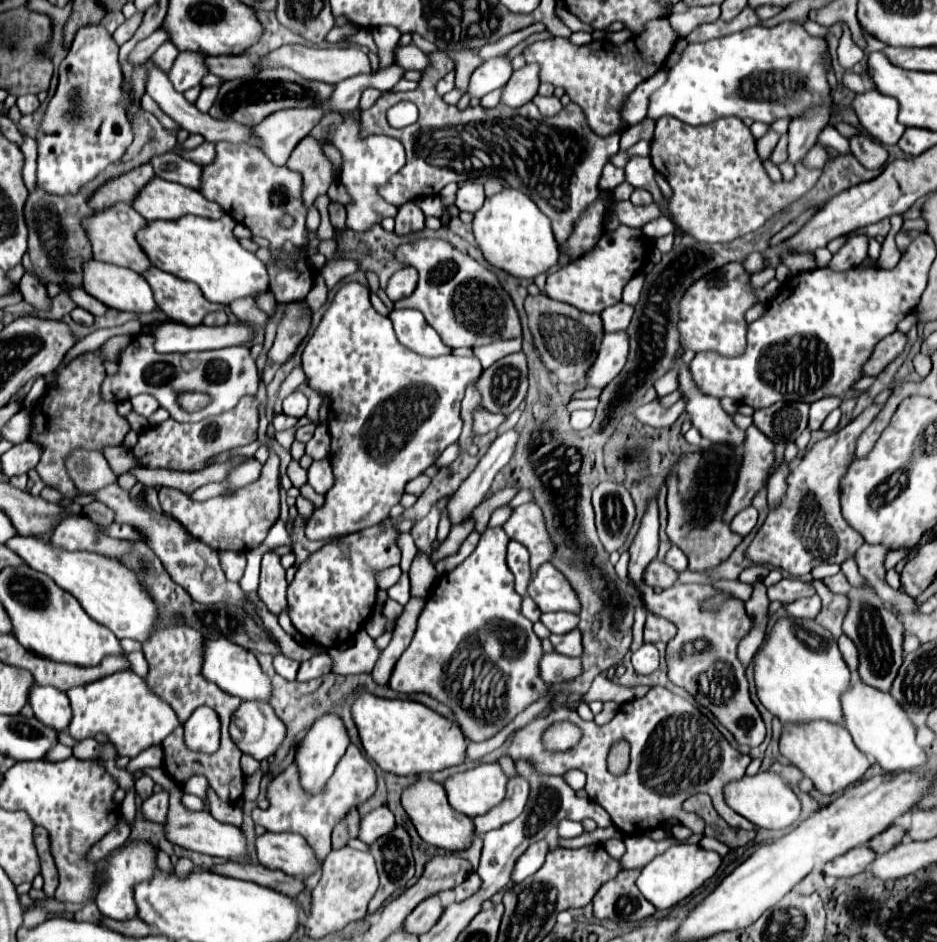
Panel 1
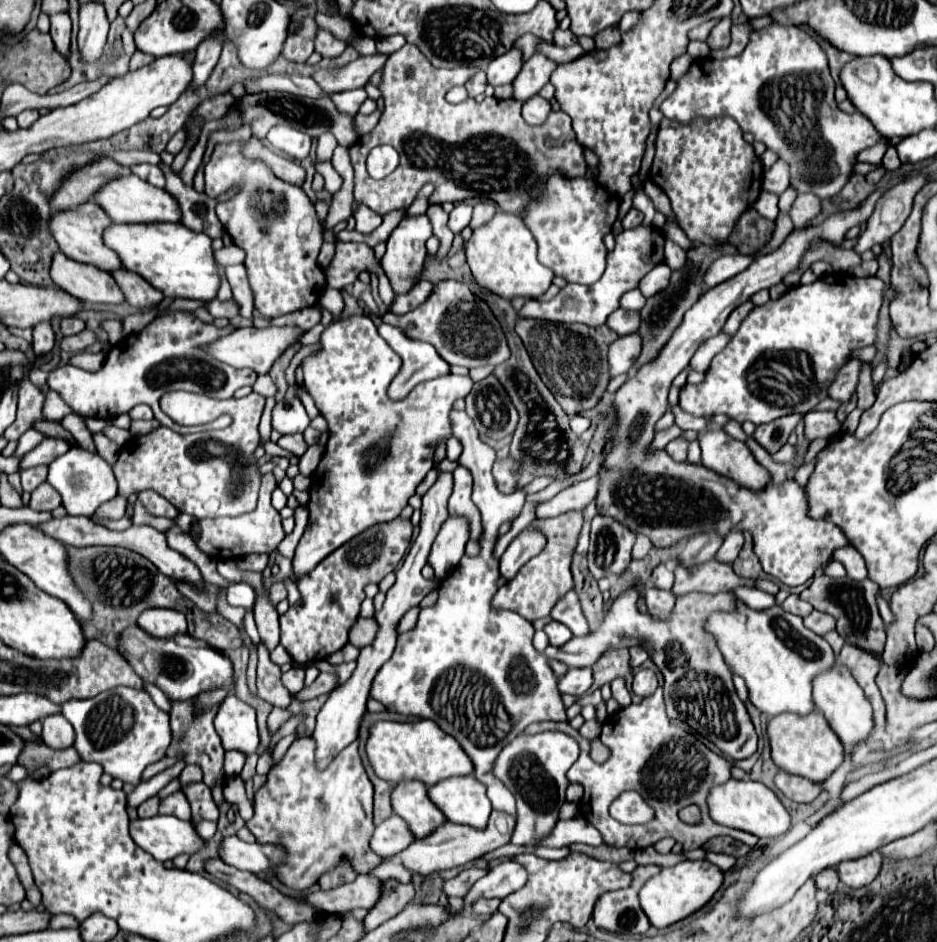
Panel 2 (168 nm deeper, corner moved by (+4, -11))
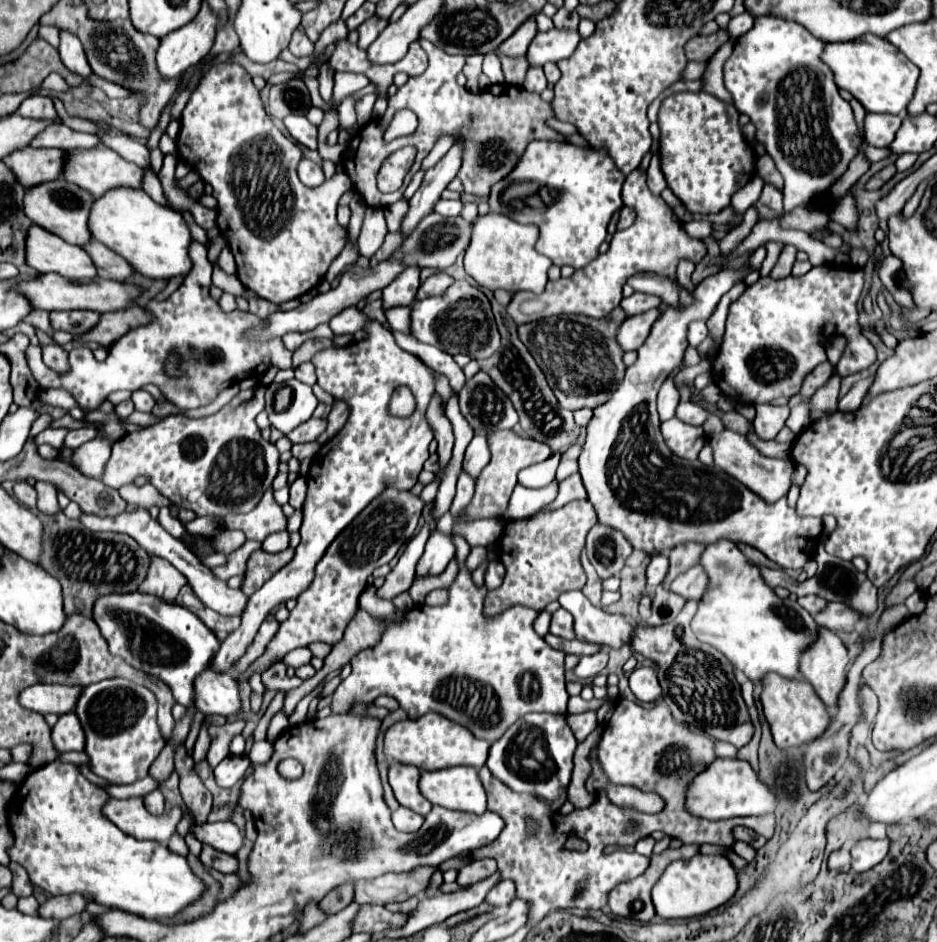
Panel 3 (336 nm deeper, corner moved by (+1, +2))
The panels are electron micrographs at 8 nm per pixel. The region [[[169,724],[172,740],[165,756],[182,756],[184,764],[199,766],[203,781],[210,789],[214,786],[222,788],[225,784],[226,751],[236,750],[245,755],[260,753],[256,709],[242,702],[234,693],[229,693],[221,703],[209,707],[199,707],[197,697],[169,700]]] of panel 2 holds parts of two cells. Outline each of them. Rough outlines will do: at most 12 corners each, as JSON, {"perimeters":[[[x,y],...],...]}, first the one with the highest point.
{"perimeters":[[[234,693],[214,726],[225,751],[260,753],[256,709]],[[169,700],[165,756],[199,766],[209,788],[225,784],[215,730],[219,704]]]}

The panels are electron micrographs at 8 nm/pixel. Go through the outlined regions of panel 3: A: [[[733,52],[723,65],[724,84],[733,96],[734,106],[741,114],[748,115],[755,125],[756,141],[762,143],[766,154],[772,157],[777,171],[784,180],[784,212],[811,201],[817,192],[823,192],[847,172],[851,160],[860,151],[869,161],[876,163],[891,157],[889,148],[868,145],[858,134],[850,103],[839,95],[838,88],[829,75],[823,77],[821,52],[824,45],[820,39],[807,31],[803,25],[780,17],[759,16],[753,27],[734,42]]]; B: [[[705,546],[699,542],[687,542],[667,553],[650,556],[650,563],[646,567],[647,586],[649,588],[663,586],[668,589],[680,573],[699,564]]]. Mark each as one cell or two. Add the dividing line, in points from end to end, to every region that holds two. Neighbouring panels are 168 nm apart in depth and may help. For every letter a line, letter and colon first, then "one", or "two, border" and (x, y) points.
A: one
B: two, border (667, 553), (668, 571), (661, 581), (662, 585)

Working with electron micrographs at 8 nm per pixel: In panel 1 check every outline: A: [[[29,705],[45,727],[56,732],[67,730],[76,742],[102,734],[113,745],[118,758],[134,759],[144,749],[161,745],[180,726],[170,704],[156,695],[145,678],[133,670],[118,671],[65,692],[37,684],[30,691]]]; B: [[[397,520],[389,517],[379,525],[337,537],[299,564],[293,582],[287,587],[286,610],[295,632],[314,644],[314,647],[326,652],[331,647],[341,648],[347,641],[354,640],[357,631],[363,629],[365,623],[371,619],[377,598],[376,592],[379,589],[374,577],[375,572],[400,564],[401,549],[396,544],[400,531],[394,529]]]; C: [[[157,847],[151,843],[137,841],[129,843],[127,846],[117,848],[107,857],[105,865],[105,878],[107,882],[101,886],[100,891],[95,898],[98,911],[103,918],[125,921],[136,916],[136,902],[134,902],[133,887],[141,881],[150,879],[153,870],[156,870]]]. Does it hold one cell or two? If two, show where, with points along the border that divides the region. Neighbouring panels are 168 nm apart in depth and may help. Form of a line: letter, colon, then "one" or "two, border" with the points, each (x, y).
A: two, border (65, 691), (72, 711), (67, 729)
B: one
C: one

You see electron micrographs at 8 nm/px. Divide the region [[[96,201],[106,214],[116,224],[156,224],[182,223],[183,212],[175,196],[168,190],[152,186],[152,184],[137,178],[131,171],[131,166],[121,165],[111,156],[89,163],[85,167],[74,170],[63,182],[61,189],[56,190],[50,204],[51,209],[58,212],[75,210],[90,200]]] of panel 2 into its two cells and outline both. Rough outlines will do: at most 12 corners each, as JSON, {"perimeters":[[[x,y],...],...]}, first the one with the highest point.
{"perimeters":[[[111,156],[74,170],[50,201],[55,213],[90,202],[131,174]],[[134,174],[93,198],[116,224],[182,223],[168,190]]]}

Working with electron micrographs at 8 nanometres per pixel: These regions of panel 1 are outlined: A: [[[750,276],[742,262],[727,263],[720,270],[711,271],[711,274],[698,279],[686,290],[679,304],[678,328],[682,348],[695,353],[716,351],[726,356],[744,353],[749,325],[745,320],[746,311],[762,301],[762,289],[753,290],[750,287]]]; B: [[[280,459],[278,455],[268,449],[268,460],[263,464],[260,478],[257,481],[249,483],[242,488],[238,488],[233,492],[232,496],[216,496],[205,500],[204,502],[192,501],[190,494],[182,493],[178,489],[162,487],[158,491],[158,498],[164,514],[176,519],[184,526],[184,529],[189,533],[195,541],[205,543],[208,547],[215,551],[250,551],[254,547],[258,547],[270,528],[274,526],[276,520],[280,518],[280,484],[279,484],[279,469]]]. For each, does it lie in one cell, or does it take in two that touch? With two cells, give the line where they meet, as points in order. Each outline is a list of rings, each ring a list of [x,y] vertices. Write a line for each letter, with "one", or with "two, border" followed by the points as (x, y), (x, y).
A: one
B: one

